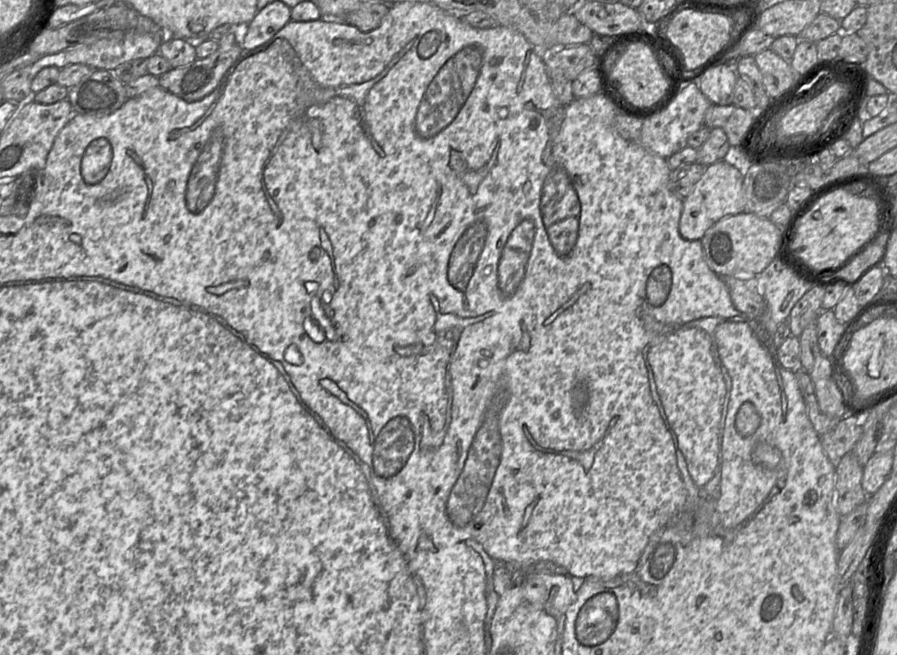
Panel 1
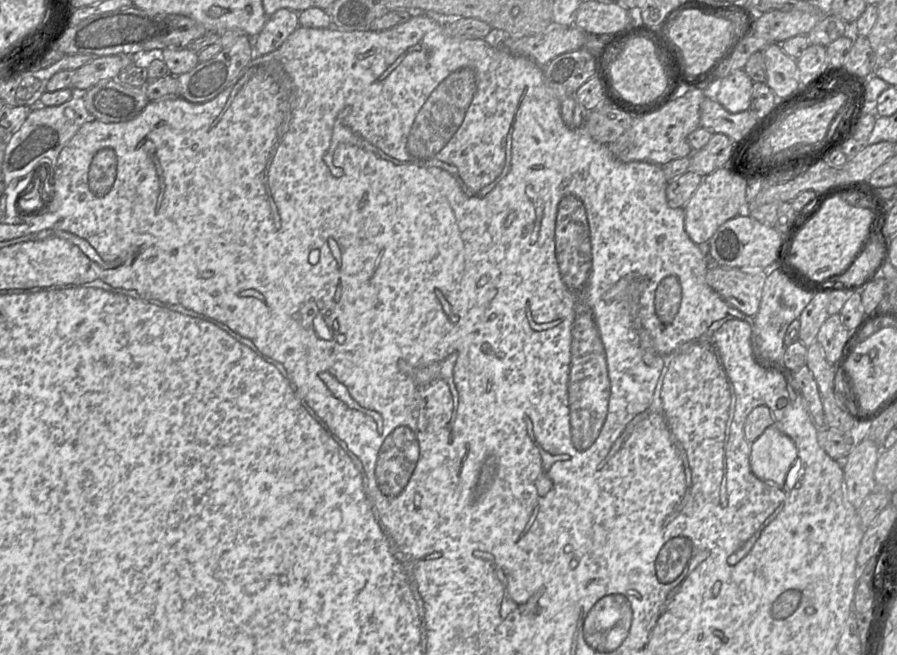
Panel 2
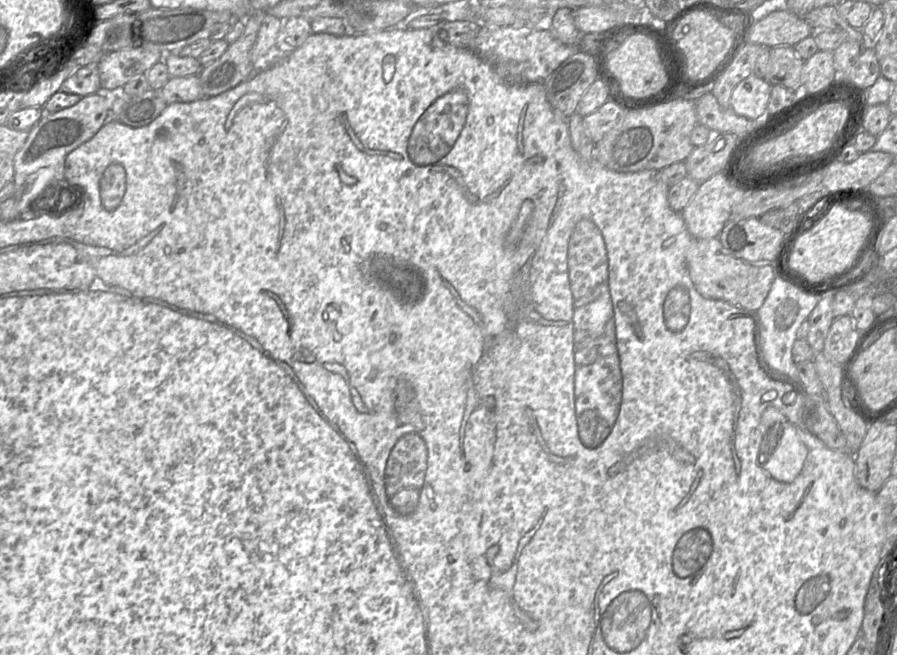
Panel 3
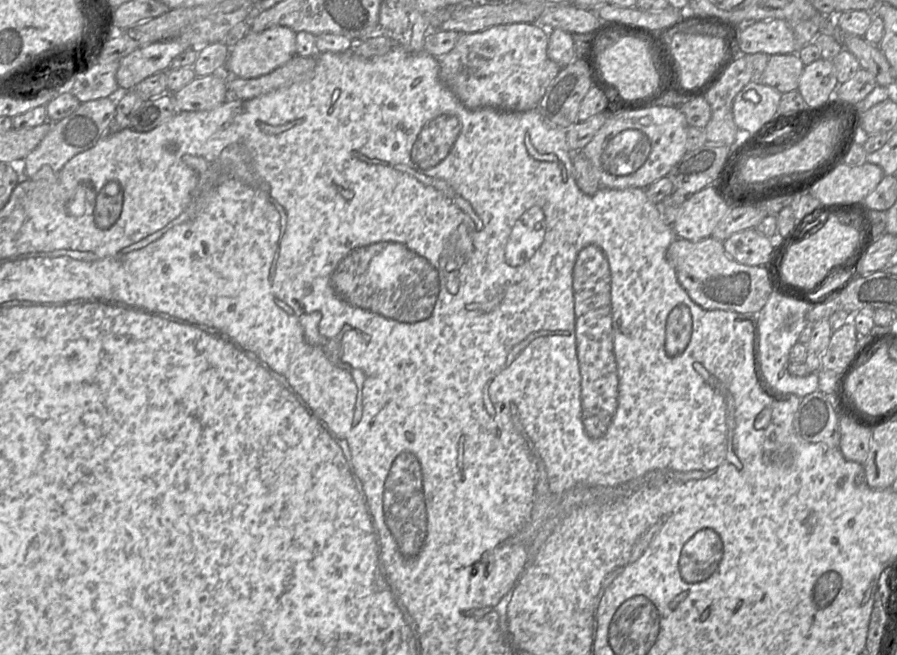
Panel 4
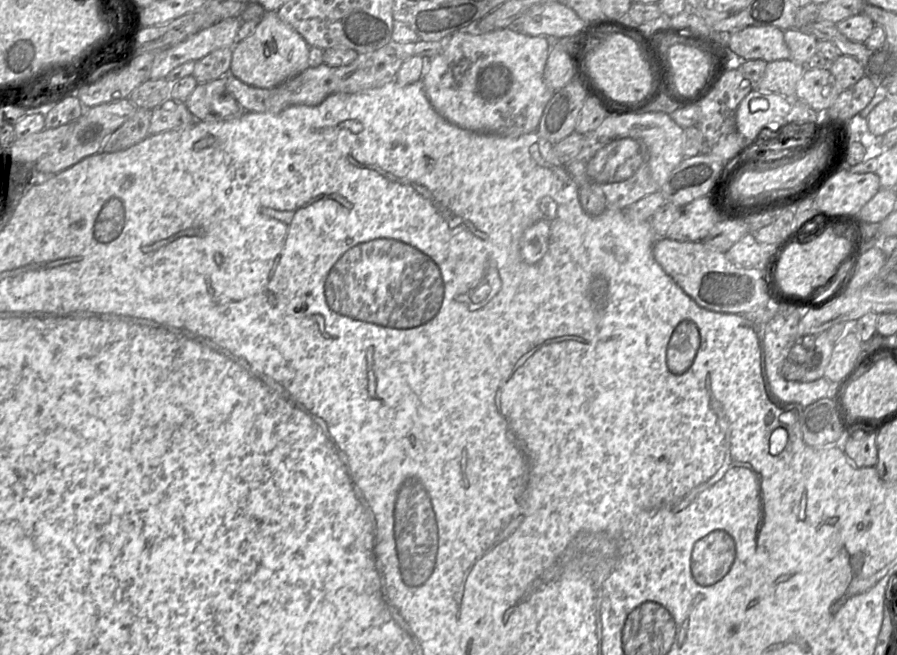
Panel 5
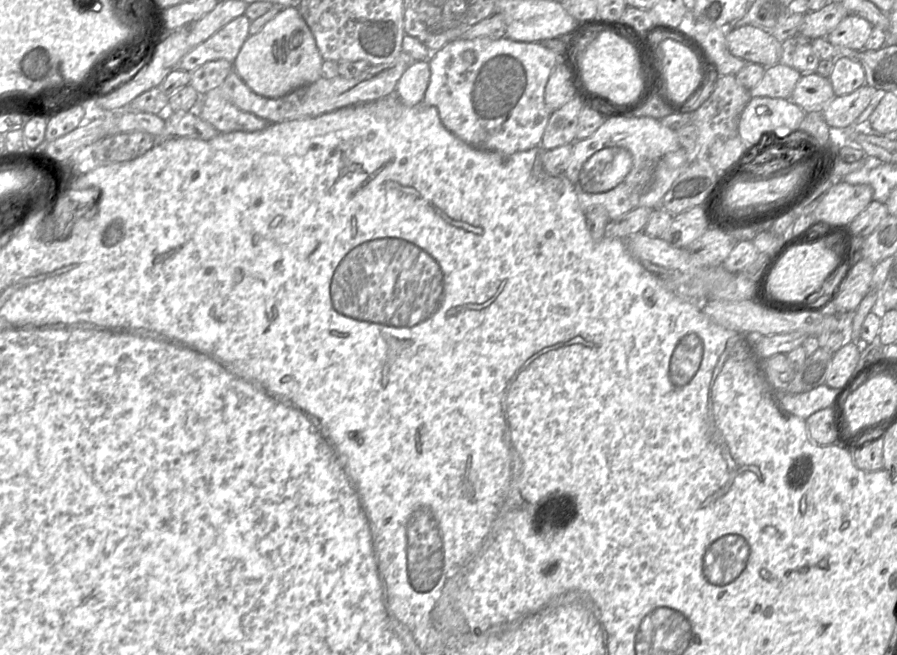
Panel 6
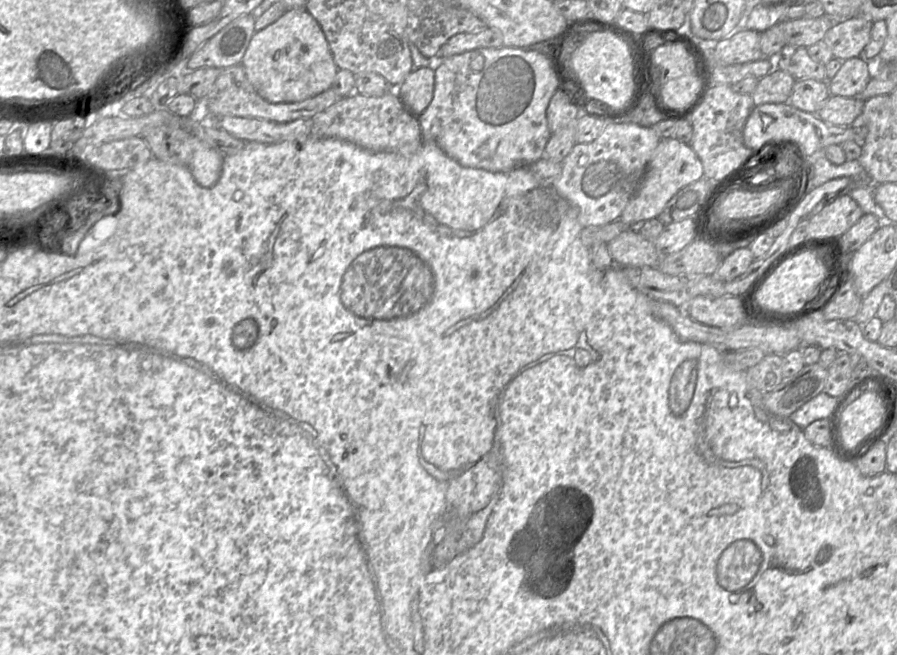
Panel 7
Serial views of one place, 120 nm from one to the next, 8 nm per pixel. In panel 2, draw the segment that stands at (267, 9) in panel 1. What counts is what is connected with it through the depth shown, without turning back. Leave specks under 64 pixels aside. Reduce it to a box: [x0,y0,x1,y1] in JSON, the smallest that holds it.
[253,9,299,58]

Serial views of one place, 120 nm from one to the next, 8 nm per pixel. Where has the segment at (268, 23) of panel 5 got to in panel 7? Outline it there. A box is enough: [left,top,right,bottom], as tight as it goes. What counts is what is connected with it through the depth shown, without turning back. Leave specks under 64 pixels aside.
[240,9,337,103]

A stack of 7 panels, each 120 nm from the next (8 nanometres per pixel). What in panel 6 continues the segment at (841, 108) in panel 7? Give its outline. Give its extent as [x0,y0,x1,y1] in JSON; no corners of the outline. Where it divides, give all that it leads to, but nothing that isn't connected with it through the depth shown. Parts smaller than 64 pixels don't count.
[822,84,877,127]

